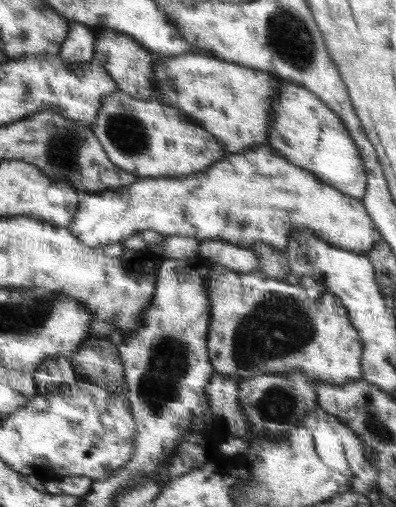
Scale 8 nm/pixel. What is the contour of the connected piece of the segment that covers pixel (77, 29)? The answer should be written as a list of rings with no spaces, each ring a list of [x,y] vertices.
[[[70,21],[66,38],[58,54],[59,57],[73,66],[93,60],[96,31],[97,29],[81,22]]]

